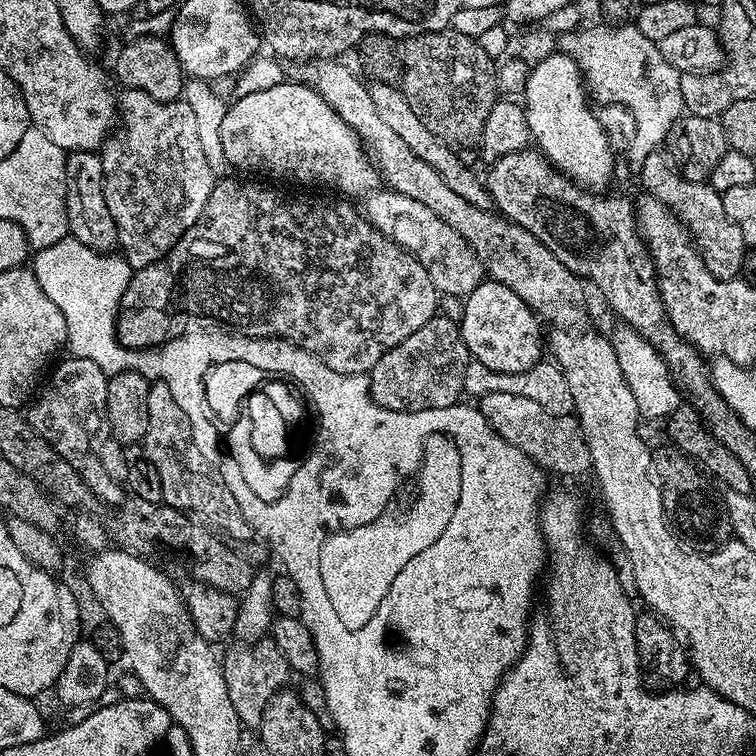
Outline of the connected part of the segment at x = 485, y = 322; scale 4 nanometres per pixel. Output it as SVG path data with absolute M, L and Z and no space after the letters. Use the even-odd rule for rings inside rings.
M491 278L481 280L469 296L463 297L458 323L469 357L482 362L482 366L490 366L490 370L518 374L541 363L541 321L531 306L502 282Z

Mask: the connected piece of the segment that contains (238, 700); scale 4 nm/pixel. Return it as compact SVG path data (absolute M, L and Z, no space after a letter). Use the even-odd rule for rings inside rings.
M265 638L259 640L257 644L245 644L243 646L235 646L228 653L223 653L222 667L224 677L226 678L226 691L230 693L230 703L234 706L234 714L238 714L241 725L248 730L259 729L266 706L270 702L270 698L285 687L284 684L290 677L290 669L286 659L282 656L282 650L276 648L273 639Z

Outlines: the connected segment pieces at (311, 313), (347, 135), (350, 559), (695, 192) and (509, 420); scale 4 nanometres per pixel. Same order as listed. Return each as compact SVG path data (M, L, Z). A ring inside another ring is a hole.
M220 178L212 185L212 193L210 198L206 202L206 206L202 210L202 214L198 218L198 222L194 226L190 226L190 230L186 230L186 234L182 234L182 238L178 238L178 242L170 249L167 254L158 262L154 262L150 266L145 268L138 268L133 271L132 280L128 283L128 288L121 295L120 306L118 309L118 315L116 318L116 335L120 341L120 344L124 348L134 348L137 350L148 350L153 346L159 345L162 340L162 336L159 336L156 332L148 332L148 328L156 328L160 324L159 316L163 312L168 312L172 308L172 296L188 296L188 312L192 316L205 316L208 320L213 320L213 325L223 326L225 329L231 330L238 336L253 336L254 338L262 338L263 340L288 340L294 346L298 346L302 350L306 350L310 354L314 354L314 358L318 358L326 366L330 366L330 370L334 370L338 374L350 374L351 376L363 376L371 373L372 367L378 362L378 358L382 358L382 354L388 348L392 348L396 344L400 344L406 338L410 338L410 334L414 334L414 330L418 330L421 326L426 326L426 322L430 322L432 316L437 315L438 312L438 293L434 282L430 282L430 274L422 266L422 262L418 262L416 257L411 252L406 251L404 248L399 248L391 238L384 236L377 230L377 228L368 221L367 216L356 212L348 204L339 204L336 200L319 200L316 196L291 196L288 192L279 192L276 188L267 188L264 184L255 184L255 179L252 178L240 178L244 180L224 180L228 178Z
M285 82L273 86L271 90L261 90L258 94L237 96L227 105L222 119L221 140L223 153L233 169L241 168L241 173L273 172L288 180L301 180L304 184L325 184L340 192L360 192L367 194L381 187L380 173L376 171L369 153L362 147L362 141L355 130L344 121L321 98L315 88L307 83Z
M443 437L439 442L440 444L429 442L422 449L418 471L414 476L416 497L413 498L412 504L416 508L410 509L409 512L385 511L384 515L376 519L372 530L344 530L339 534L329 535L325 544L320 547L322 586L326 590L326 598L330 598L330 606L334 606L336 621L342 626L347 628L366 626L366 622L370 622L370 618L374 618L374 614L380 610L382 598L386 598L386 590L390 588L394 578L402 570L402 566L406 566L410 558L422 554L422 550L426 550L426 546L430 546L433 540L437 540L442 534L442 530L450 526L450 518L454 518L454 510L456 503L460 500L462 490L462 474L460 473L462 462L458 446L453 440Z
M663 151L651 152L639 165L640 184L647 195L661 200L664 205L684 223L692 236L692 242L700 251L702 262L706 262L706 270L719 280L735 280L741 275L744 266L746 245L742 238L742 230L734 226L734 222L726 214L726 206L721 193L708 182L690 182L674 167L671 159Z
M501 392L479 397L478 407L482 418L486 418L492 431L497 432L506 442L510 442L510 446L518 446L518 450L525 452L534 463L544 469L545 473L557 472L560 476L584 476L592 472L590 446L586 446L582 426L575 415L555 416L542 410L542 406L538 406L538 402L534 402L530 398L522 398L522 394L502 394Z

